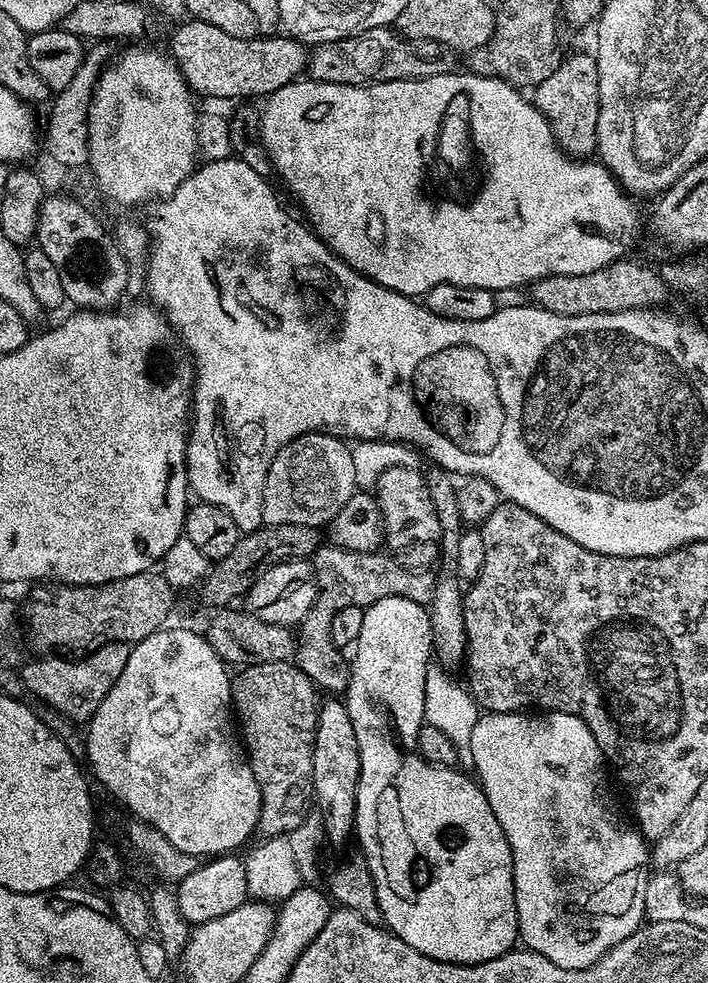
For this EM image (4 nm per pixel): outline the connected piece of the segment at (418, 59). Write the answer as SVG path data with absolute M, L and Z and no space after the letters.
M391 27L372 28L345 40L315 45L308 54L307 75L314 80L365 88L367 84L381 84L395 80L421 80L446 74L457 67L457 53L438 42L405 40Z

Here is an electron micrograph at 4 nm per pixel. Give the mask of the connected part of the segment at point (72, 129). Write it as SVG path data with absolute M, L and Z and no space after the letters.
M104 42L89 47L84 53L82 66L78 66L78 74L74 74L70 86L55 93L51 101L52 109L48 112L48 129L43 129L42 144L48 147L48 156L56 164L64 168L84 168L88 162L88 111L92 105L92 96L96 92L96 83L100 81L100 73L109 63L109 45Z

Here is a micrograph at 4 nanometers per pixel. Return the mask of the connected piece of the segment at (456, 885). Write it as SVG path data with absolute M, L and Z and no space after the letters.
M378 598L378 602L374 602L369 608L364 609L362 634L358 634L358 642L354 645L355 652L356 657L351 657L350 660L348 691L343 697L344 705L348 707L350 714L350 722L354 722L354 738L358 738L358 758L360 759L354 840L355 843L360 843L361 849L359 848L359 851L374 878L378 906L384 915L383 923L388 931L394 933L398 938L402 938L402 942L406 942L406 946L414 946L414 950L418 950L418 954L426 954L426 958L434 958L438 962L481 964L482 962L490 962L499 956L505 956L507 952L511 952L517 947L520 931L518 910L514 898L514 866L510 854L510 842L506 842L506 834L502 834L502 826L498 826L498 818L494 818L494 810L490 810L490 802L486 798L484 789L471 775L452 766L426 762L418 751L420 730L425 725L426 670L434 656L432 623L428 617L427 607L418 602L410 602L410 598Z

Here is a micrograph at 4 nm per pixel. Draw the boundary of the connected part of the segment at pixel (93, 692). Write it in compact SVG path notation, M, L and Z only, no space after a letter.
M107 644L79 658L32 658L36 660L29 659L19 669L20 681L24 683L25 693L29 697L37 696L43 707L52 708L73 722L87 722L92 719L98 706L102 706L102 698L110 694L110 686L118 682L118 674L122 674L122 669L126 667L126 658L129 656L129 645Z

